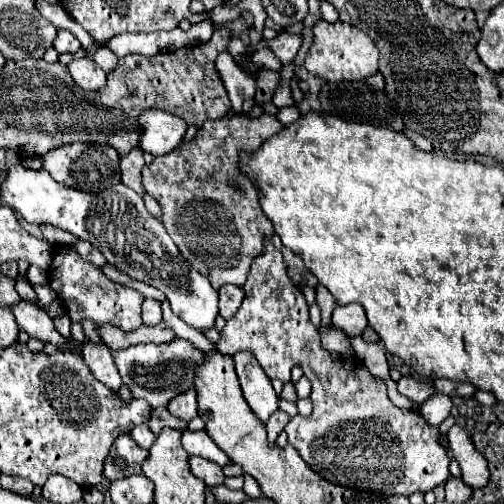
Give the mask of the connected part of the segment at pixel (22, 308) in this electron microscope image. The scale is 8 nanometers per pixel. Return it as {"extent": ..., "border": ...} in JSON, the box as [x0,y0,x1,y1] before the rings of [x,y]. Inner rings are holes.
{"extent":[10,301,80,351],"border":[[[18,301],[18,305],[12,305],[10,311],[16,317],[16,323],[30,335],[36,337],[44,343],[54,343],[58,349],[70,347],[72,351],[80,351],[80,345],[72,339],[64,339],[56,329],[50,319],[50,315],[34,301]]]}

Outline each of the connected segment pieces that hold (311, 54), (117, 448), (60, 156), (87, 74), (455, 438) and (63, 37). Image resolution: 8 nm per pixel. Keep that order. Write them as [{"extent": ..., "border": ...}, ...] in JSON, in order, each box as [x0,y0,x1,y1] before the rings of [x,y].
[{"extent":[306,19,378,83],"border":[[[318,19],[316,25],[312,27],[314,39],[312,39],[312,47],[306,55],[306,69],[330,83],[336,81],[360,81],[364,77],[370,77],[374,73],[378,73],[378,49],[374,45],[374,41],[362,33],[362,29],[336,21],[336,23],[328,23],[324,19]]]},{"extent":[104,433,148,481],"border":[[[124,433],[114,441],[106,457],[104,475],[110,481],[130,477],[130,475],[142,475],[142,461],[146,457],[148,457],[148,451],[138,447],[136,441],[128,433]]]},{"extent":[42,143,120,193],"border":[[[70,143],[42,155],[42,167],[62,185],[82,189],[84,193],[100,193],[110,185],[120,183],[120,157],[110,145],[100,143]]]},{"extent":[70,57,106,91],"border":[[[82,57],[82,59],[74,59],[70,65],[70,75],[74,77],[74,81],[82,87],[82,89],[90,89],[90,91],[98,91],[106,85],[106,73],[92,61],[92,57]]]},{"extent":[448,425,488,487],"border":[[[454,425],[448,433],[448,445],[454,459],[460,463],[464,483],[470,487],[484,487],[488,483],[488,461],[478,449],[474,449],[470,435],[462,427]]]},{"extent":[54,29,80,53],"border":[[[60,29],[54,39],[54,47],[58,53],[76,53],[80,49],[80,41],[70,31]]]}]

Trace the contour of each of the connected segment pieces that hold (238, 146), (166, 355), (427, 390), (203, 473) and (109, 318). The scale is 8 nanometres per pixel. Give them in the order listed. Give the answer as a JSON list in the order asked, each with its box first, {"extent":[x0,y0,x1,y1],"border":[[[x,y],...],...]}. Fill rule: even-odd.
[{"extent":[142,113,284,289],"border":[[[238,113],[206,121],[192,141],[168,155],[154,157],[154,161],[142,169],[142,185],[146,193],[160,203],[162,223],[168,235],[182,257],[186,257],[198,273],[208,277],[214,289],[220,289],[224,283],[242,287],[252,261],[264,251],[262,235],[274,233],[272,222],[260,207],[254,183],[240,173],[240,153],[252,155],[282,127],[284,125],[268,113],[260,119]]]},{"extent":[114,339,204,407],"border":[[[174,339],[170,343],[144,343],[144,345],[132,345],[130,349],[114,351],[114,361],[118,365],[118,371],[124,379],[124,383],[132,389],[136,399],[144,399],[150,407],[166,407],[170,399],[178,397],[178,393],[186,393],[188,389],[194,389],[194,377],[196,369],[204,361],[204,351],[194,347],[186,339]]]},{"extent":[398,377,434,405],"border":[[[402,377],[398,381],[398,393],[408,397],[412,403],[422,405],[426,399],[430,399],[430,395],[434,393],[434,387],[422,379],[414,379],[414,377]]]},{"extent":[190,457,224,487],"border":[[[190,457],[190,469],[192,473],[202,479],[208,487],[216,487],[224,483],[224,473],[222,467],[216,465],[214,461],[208,461],[204,457]]]},{"extent":[48,247,144,331],"border":[[[74,247],[56,249],[52,257],[52,265],[48,269],[48,285],[58,295],[60,303],[64,305],[68,317],[74,323],[82,323],[84,319],[90,319],[96,325],[114,325],[114,327],[120,327],[122,331],[134,331],[142,325],[140,307],[144,297],[134,289],[128,289],[120,283],[110,281],[102,273],[102,269],[82,259]]]}]

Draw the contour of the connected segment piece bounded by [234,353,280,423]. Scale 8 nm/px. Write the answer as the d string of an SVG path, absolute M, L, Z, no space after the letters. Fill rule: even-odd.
M236 353L234 363L236 363L236 375L240 381L242 393L246 397L246 403L250 405L252 413L262 423L266 423L268 417L274 411L278 411L278 403L280 403L270 379L266 377L266 373L262 373L262 367L258 365L258 361L248 353Z

